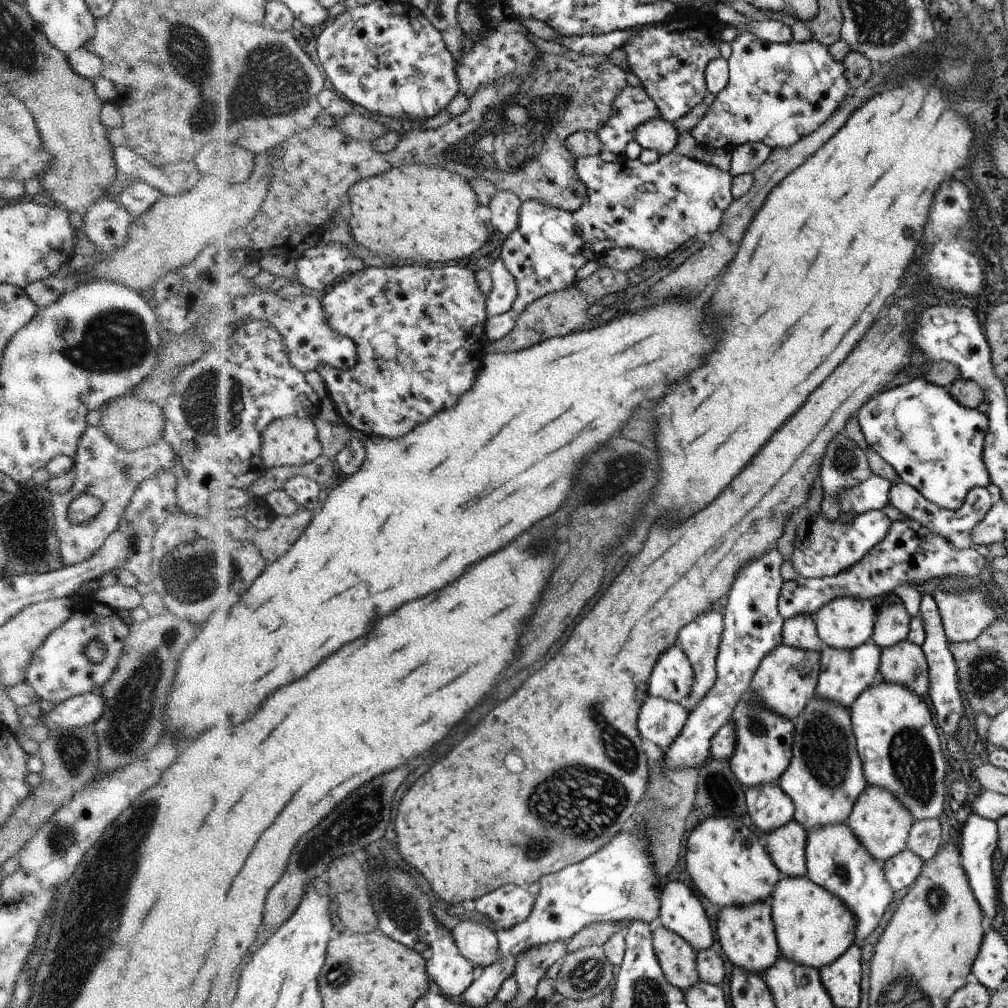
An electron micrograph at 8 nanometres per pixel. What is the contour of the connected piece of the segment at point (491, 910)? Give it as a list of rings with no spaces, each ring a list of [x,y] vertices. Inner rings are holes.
[[[509,884],[476,899],[474,910],[488,916],[498,929],[506,930],[528,919],[535,902],[526,887]]]

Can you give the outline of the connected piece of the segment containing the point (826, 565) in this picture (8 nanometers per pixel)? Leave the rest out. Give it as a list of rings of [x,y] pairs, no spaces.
[[[882,510],[863,512],[848,522],[830,520],[828,516],[822,516],[821,511],[815,515],[808,513],[798,524],[791,563],[802,578],[820,578],[840,574],[881,543],[889,534],[891,526],[892,521]]]

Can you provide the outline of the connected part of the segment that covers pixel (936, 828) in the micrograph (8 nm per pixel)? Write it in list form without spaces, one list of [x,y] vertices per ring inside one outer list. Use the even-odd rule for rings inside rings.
[[[938,818],[916,819],[910,829],[906,848],[923,861],[930,860],[941,847],[941,836],[942,826]]]

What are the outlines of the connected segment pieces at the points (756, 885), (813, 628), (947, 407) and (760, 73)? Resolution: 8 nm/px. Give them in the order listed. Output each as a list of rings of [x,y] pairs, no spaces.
[[[708,818],[692,830],[686,850],[686,870],[698,894],[713,907],[714,914],[730,906],[746,906],[770,899],[781,870],[770,860],[768,850],[742,822],[734,818]]]
[[[796,616],[786,620],[784,624],[784,642],[786,646],[821,652],[824,645],[817,632],[816,618],[812,616]]]
[[[915,377],[908,384],[888,388],[880,396],[874,396],[858,414],[858,424],[867,444],[898,472],[899,480],[913,485],[926,500],[950,510],[958,510],[974,487],[986,487],[991,482],[984,461],[989,423],[988,413],[960,404],[952,398],[948,388],[932,384],[925,377]]]
[[[742,32],[729,44],[732,55],[727,60],[728,84],[715,95],[706,115],[690,130],[702,146],[727,151],[748,143],[764,143],[773,149],[790,148],[798,140],[816,132],[844,104],[848,90],[848,78],[842,78],[844,64],[830,56],[829,48],[818,41],[771,43],[756,38],[750,32]]]

